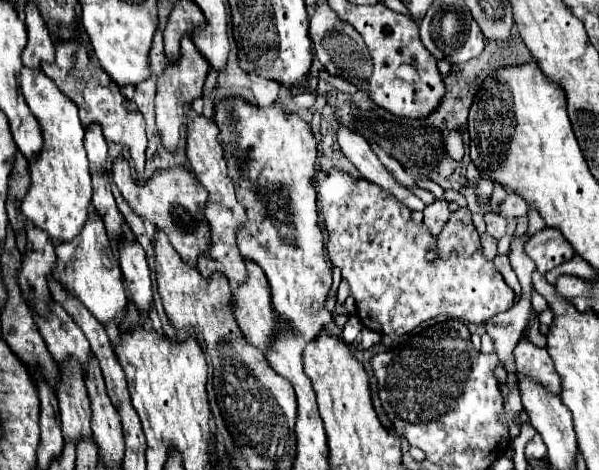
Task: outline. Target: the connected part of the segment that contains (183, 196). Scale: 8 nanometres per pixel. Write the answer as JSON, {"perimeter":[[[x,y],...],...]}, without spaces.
{"perimeter":[[[116,158],[112,164],[112,180],[120,188],[126,202],[138,216],[150,220],[156,228],[164,230],[170,238],[170,244],[178,250],[182,260],[196,264],[200,252],[206,252],[210,246],[210,228],[204,216],[204,204],[208,192],[194,178],[194,174],[182,166],[156,170],[148,180],[134,180],[130,164],[124,158]]]}

